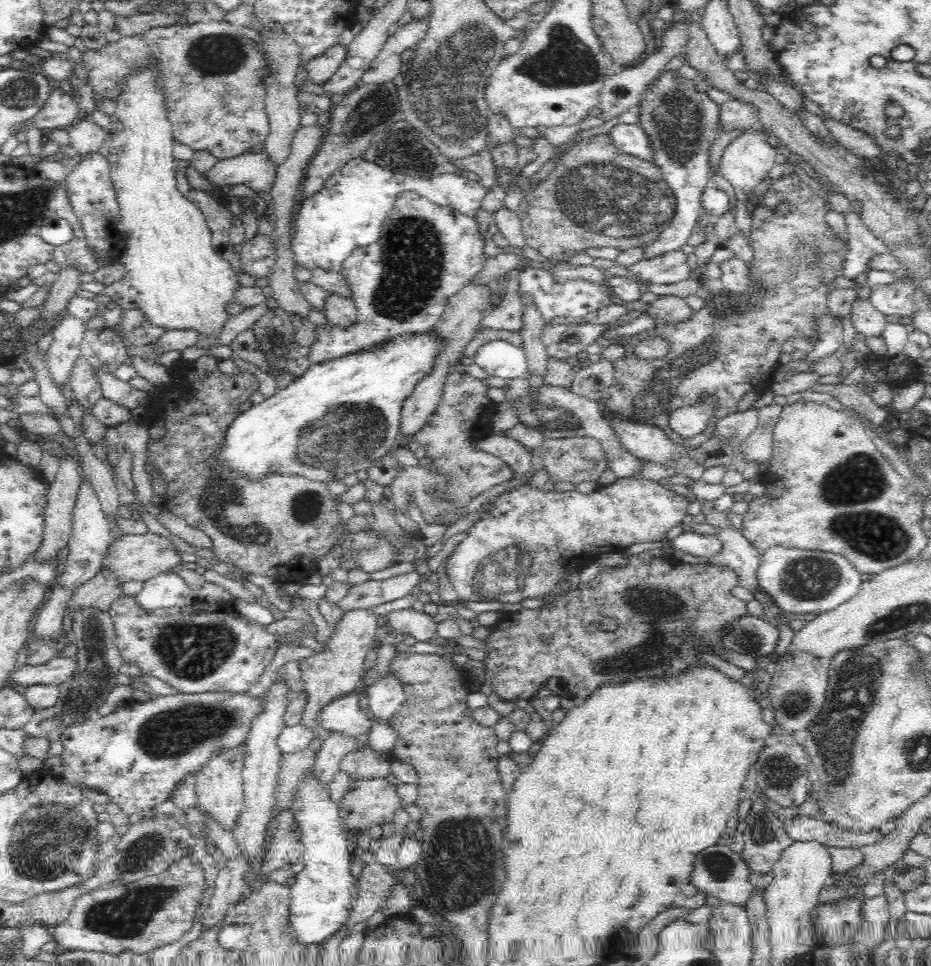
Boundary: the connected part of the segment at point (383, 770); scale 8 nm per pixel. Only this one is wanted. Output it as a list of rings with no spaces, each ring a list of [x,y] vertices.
[[[369,746],[348,753],[339,764],[339,770],[347,774],[349,782],[386,778],[390,773],[390,762],[383,760]]]

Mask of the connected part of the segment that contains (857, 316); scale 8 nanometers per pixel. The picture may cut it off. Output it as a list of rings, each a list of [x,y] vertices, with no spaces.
[[[857,296],[851,307],[850,324],[856,328],[856,332],[866,337],[881,336],[887,321],[885,315],[876,309],[871,301]]]

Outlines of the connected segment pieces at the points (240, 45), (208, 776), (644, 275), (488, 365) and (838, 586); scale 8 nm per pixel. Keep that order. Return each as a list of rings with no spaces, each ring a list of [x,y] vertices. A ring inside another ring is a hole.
[[[205,19],[189,26],[172,24],[150,28],[132,36],[121,37],[117,42],[108,43],[100,50],[87,49],[82,53],[81,75],[94,94],[118,101],[123,98],[126,86],[138,72],[153,72],[156,89],[164,99],[165,117],[173,144],[184,144],[195,152],[206,151],[214,158],[224,160],[249,152],[263,142],[268,128],[265,113],[267,88],[262,85],[266,60],[255,48],[245,32],[225,21]]]
[[[240,744],[235,750],[222,752],[212,756],[209,764],[202,768],[202,772],[195,778],[194,794],[195,807],[208,814],[222,830],[232,832],[238,826],[238,818],[244,806],[243,780],[241,775],[242,763],[246,754],[245,744]]]
[[[680,249],[652,260],[637,261],[628,270],[636,274],[640,280],[652,284],[678,284],[682,280],[688,280],[692,272],[688,264],[688,255]]]
[[[501,339],[480,346],[472,359],[488,376],[498,376],[504,380],[522,378],[527,369],[523,349]]]
[[[786,545],[766,547],[760,552],[756,581],[779,610],[795,614],[820,614],[832,610],[856,596],[863,584],[861,572],[841,554],[814,551]]]

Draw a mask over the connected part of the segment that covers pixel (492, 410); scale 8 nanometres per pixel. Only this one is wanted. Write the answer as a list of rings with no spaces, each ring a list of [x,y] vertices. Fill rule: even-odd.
[[[451,372],[444,384],[444,394],[440,404],[436,406],[436,412],[430,414],[428,423],[414,436],[414,440],[432,458],[433,464],[449,476],[443,492],[447,492],[447,498],[458,508],[442,516],[440,524],[454,524],[458,514],[474,498],[515,478],[515,471],[504,460],[472,449],[472,442],[480,442],[482,438],[493,434],[505,433],[520,423],[509,397],[503,402],[493,402],[487,397],[486,390],[484,380],[476,379],[468,372]]]

